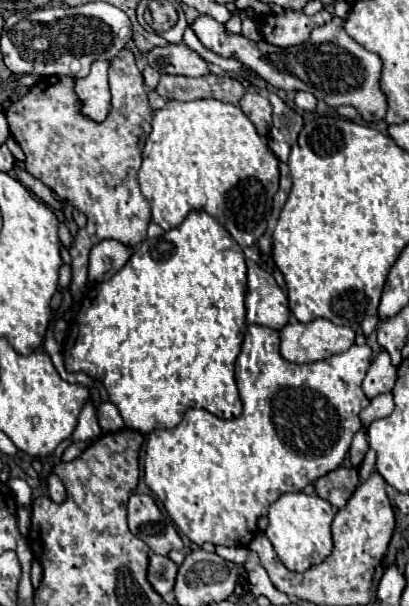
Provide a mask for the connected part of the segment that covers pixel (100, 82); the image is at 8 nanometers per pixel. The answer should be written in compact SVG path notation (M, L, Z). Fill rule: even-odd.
M94 62L86 78L78 78L76 94L82 102L84 114L88 118L102 122L110 110L110 90L108 90L108 62Z

